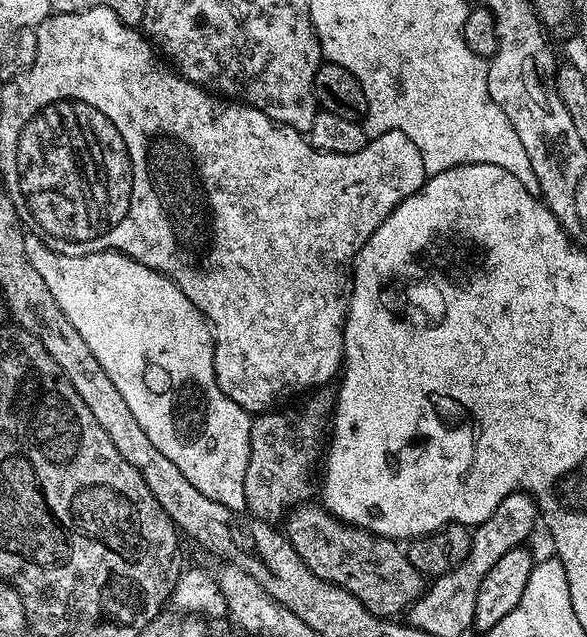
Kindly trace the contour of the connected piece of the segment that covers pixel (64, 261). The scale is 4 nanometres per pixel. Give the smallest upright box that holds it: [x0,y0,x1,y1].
[27,237,252,513]

